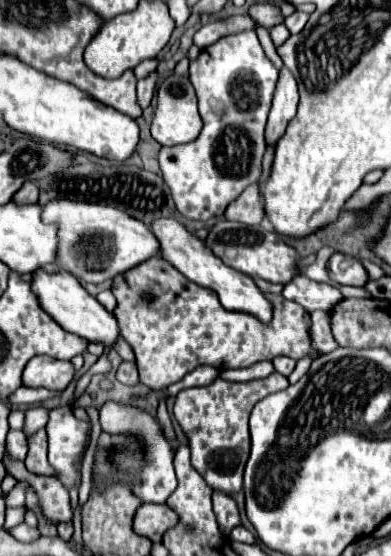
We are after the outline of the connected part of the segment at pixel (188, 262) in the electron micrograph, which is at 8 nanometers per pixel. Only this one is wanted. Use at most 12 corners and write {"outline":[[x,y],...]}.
{"outline":[[174,218],[150,228],[188,280],[212,288],[226,310],[272,320],[256,282]]}

